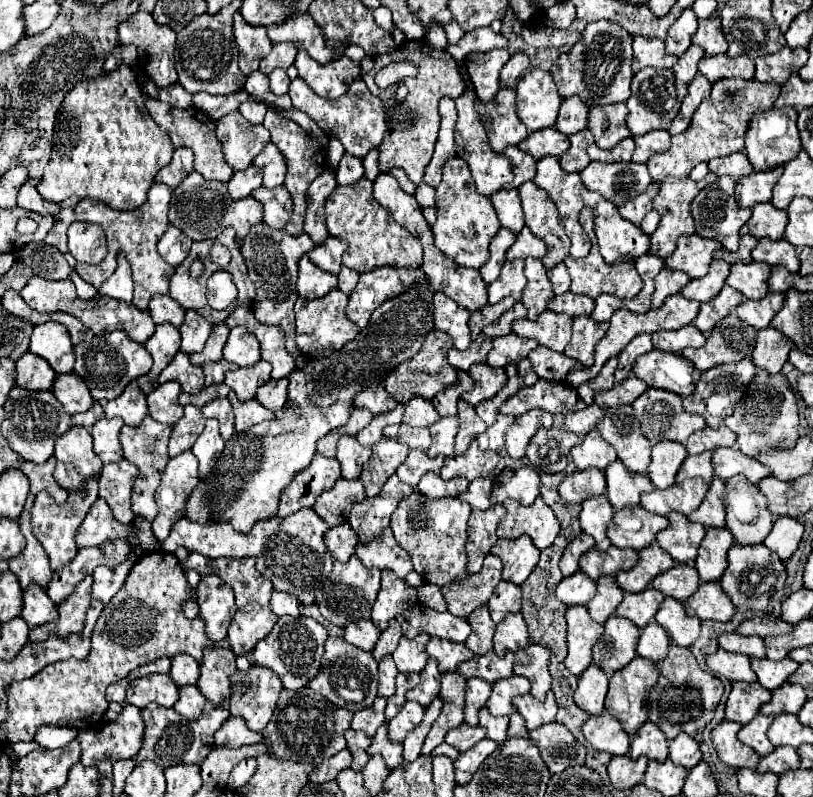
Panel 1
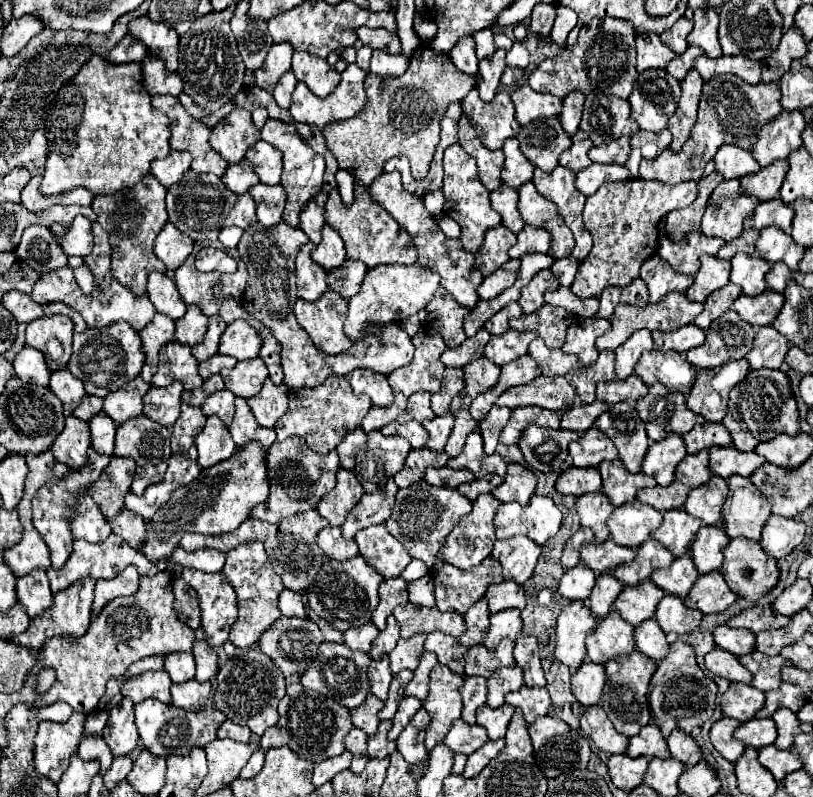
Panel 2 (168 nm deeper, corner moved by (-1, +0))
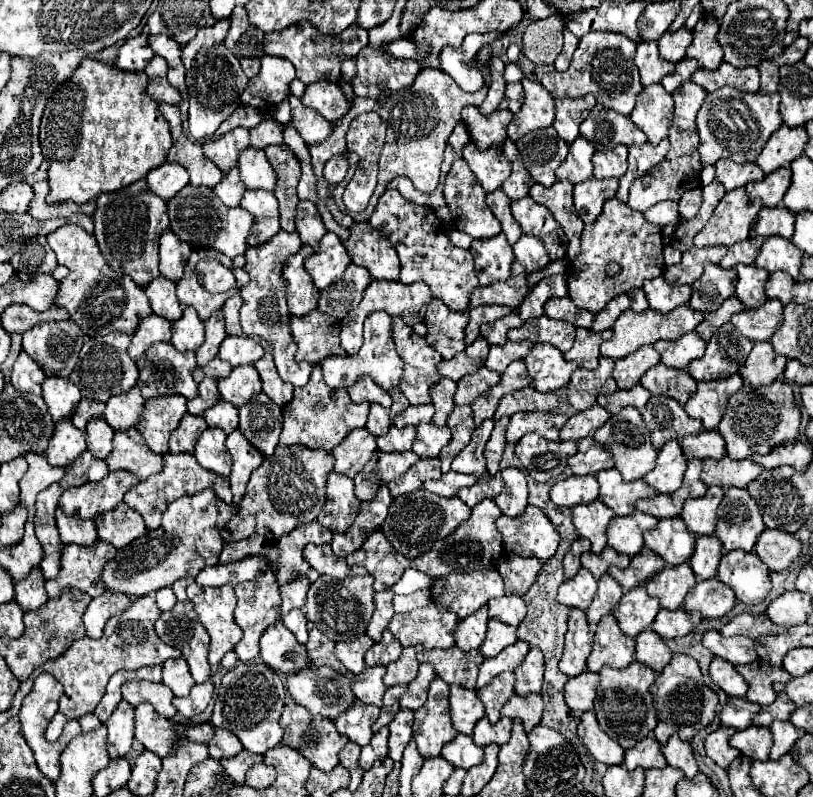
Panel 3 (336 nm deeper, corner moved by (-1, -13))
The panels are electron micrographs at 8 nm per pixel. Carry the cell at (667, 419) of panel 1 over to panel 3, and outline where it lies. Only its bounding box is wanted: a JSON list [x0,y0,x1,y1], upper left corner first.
[643,396,701,450]

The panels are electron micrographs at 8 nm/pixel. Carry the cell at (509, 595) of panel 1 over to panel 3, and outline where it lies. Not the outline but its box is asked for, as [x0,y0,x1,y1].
[487,596,525,626]

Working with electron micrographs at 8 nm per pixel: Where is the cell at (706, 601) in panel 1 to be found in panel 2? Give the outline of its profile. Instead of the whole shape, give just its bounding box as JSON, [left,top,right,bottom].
[685,571,737,613]

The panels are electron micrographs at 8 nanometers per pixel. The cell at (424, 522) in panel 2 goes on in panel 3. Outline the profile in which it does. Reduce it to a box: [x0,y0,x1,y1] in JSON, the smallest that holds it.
[381,488,471,558]

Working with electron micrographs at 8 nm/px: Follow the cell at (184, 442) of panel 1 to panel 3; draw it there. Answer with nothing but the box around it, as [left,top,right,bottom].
[169,414,207,454]

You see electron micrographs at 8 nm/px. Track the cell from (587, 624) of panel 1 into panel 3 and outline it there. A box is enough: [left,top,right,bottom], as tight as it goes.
[559,608,593,678]

